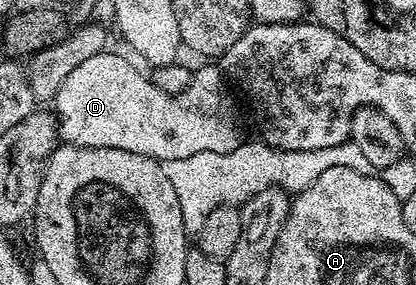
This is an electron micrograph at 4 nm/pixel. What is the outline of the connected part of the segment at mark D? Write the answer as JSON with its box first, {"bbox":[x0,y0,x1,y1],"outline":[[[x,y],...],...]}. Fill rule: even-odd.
{"bbox":[58,51,242,162],"outline":[[[105,51],[98,55],[93,55],[90,59],[85,59],[79,67],[74,67],[74,71],[70,71],[68,76],[68,84],[66,86],[66,94],[68,93],[68,113],[60,113],[58,117],[58,137],[61,142],[69,145],[85,145],[86,147],[114,147],[122,151],[134,151],[138,155],[146,155],[153,157],[155,161],[165,162],[170,159],[187,159],[190,155],[198,155],[199,153],[229,153],[234,151],[242,144],[242,136],[240,137],[240,125],[236,122],[236,105],[232,102],[232,97],[228,94],[229,86],[226,84],[226,78],[215,64],[208,63],[205,69],[196,69],[192,75],[190,87],[186,87],[186,91],[182,91],[178,95],[170,96],[166,91],[158,91],[158,87],[154,87],[151,76],[147,72],[139,73],[130,62],[124,57],[119,57],[116,53]]]}

